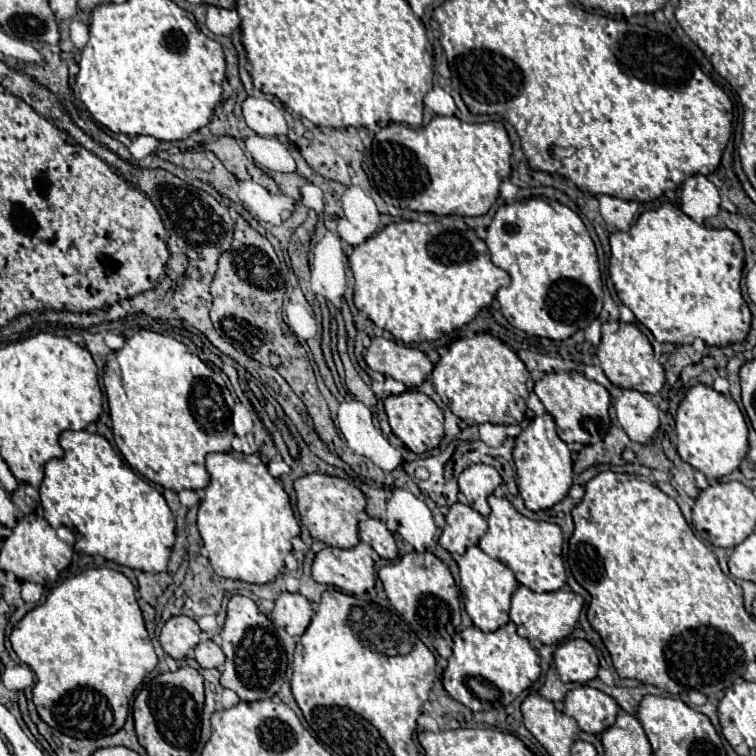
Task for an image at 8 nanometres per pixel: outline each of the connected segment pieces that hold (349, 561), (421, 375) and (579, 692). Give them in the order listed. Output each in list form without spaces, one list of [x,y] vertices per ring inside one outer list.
[[[364,541],[352,549],[324,547],[312,563],[312,577],[318,583],[334,585],[354,597],[364,595],[376,583],[372,547]]]
[[[384,337],[372,339],[364,361],[372,371],[390,375],[396,381],[402,381],[406,387],[418,387],[434,367],[422,351],[398,345]]]
[[[588,685],[574,687],[564,699],[564,713],[574,717],[578,727],[592,735],[608,729],[616,721],[618,709],[618,703],[610,695]]]

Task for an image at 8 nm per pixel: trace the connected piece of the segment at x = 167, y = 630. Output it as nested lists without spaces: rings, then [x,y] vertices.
[[[186,615],[170,617],[160,631],[160,645],[172,659],[180,661],[200,641],[200,627]]]

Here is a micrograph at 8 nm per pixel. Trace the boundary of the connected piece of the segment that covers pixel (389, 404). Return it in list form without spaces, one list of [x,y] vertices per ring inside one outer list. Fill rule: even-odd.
[[[408,389],[406,393],[386,397],[384,407],[386,407],[385,412],[388,413],[388,423],[392,427],[392,433],[398,439],[402,439],[410,451],[422,455],[440,445],[444,435],[444,413],[428,395],[416,389]]]

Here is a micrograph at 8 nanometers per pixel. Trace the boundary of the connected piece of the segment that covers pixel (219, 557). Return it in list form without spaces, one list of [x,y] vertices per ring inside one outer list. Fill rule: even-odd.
[[[210,453],[206,457],[210,485],[198,511],[198,531],[214,571],[226,579],[270,583],[292,551],[292,537],[300,533],[288,493],[268,473],[260,455]]]

